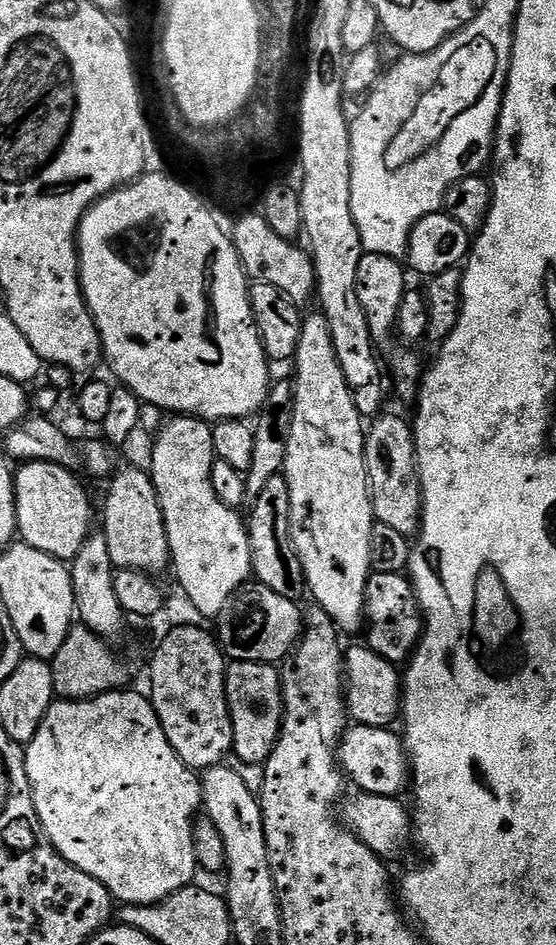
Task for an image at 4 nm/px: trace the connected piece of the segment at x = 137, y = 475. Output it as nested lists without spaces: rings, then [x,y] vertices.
[[[124,468],[111,477],[112,485],[108,488],[108,497],[104,500],[104,525],[102,531],[106,538],[106,546],[110,546],[110,558],[113,565],[120,570],[147,572],[157,574],[170,564],[167,542],[167,530],[164,525],[163,511],[160,509],[160,499],[152,485],[152,477],[140,468]]]

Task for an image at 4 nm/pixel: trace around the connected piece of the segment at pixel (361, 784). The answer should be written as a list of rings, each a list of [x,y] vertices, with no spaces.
[[[353,723],[351,727],[345,731],[344,737],[340,740],[338,749],[338,759],[340,762],[340,770],[344,773],[349,781],[352,780],[355,786],[361,792],[369,792],[370,794],[378,794],[379,796],[403,797],[403,792],[407,793],[410,788],[410,765],[408,762],[408,754],[404,751],[404,742],[399,735],[392,733],[391,727],[375,728],[374,726],[362,726]]]

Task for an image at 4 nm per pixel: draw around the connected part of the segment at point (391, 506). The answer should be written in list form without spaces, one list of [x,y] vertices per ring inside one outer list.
[[[381,414],[367,425],[364,438],[364,461],[366,462],[366,478],[372,499],[375,523],[391,526],[398,534],[409,538],[415,537],[420,530],[420,517],[424,507],[424,499],[420,493],[420,475],[416,469],[416,443],[412,437],[412,425],[400,416]]]

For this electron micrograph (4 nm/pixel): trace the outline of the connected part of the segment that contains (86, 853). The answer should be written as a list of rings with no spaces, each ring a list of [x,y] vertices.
[[[113,690],[104,692],[100,696],[91,696],[88,700],[61,700],[57,699],[46,710],[46,718],[42,718],[42,726],[38,726],[38,734],[26,746],[24,761],[26,762],[26,774],[32,791],[34,810],[40,819],[40,825],[44,827],[44,833],[48,841],[55,846],[56,851],[66,858],[78,870],[90,874],[121,905],[126,904],[157,904],[166,898],[170,898],[178,890],[189,887],[192,880],[198,876],[196,859],[194,858],[194,830],[193,824],[198,819],[198,813],[202,808],[200,798],[200,776],[193,769],[186,767],[178,758],[174,746],[166,738],[166,730],[162,730],[162,722],[154,710],[151,699],[140,692],[128,692],[129,690]]]

